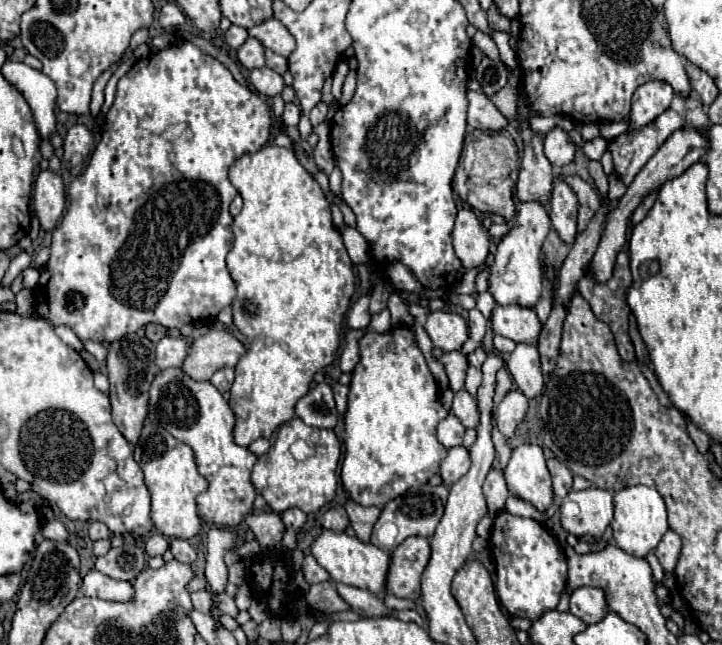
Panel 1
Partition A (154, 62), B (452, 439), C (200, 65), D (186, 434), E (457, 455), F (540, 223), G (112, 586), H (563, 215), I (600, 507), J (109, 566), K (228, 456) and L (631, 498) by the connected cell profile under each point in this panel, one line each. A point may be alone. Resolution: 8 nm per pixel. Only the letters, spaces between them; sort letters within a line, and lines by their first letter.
A C
B
D K
E
F
G
H
I
J
L

